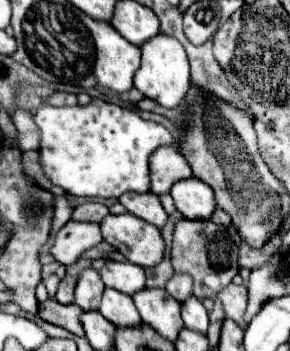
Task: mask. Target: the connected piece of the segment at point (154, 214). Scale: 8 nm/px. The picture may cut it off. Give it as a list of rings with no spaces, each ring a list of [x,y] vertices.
[[[124,193],[120,197],[120,203],[128,209],[128,213],[156,225],[158,229],[162,229],[168,221],[168,213],[164,211],[160,199],[154,193]]]

